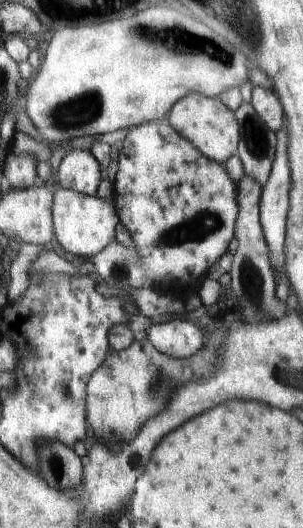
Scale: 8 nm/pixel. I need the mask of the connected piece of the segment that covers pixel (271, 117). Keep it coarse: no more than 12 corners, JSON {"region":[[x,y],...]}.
{"region":[[253,85],[251,104],[277,134],[285,124],[279,97]]}

